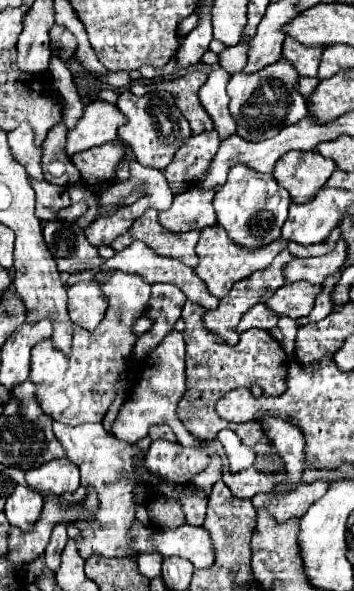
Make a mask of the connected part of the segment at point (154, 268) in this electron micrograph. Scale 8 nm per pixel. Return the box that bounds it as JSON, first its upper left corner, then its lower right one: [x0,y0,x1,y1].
[66,241,220,309]

